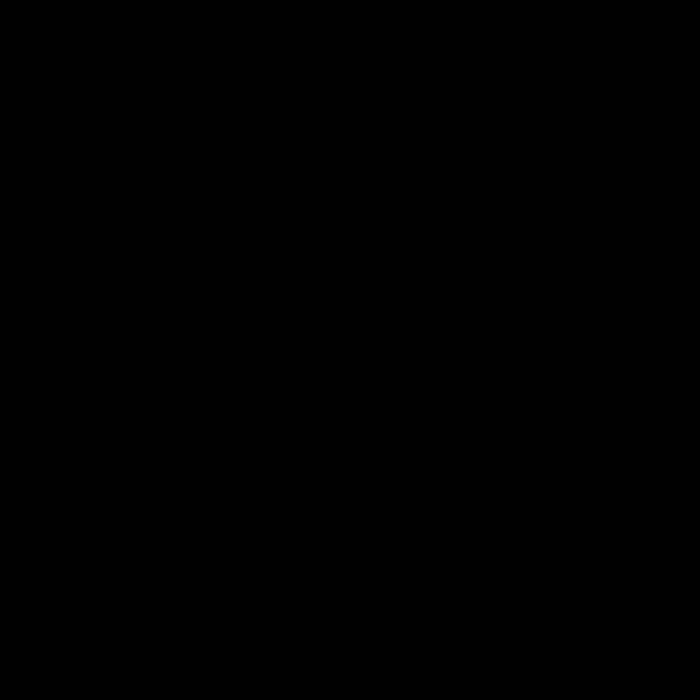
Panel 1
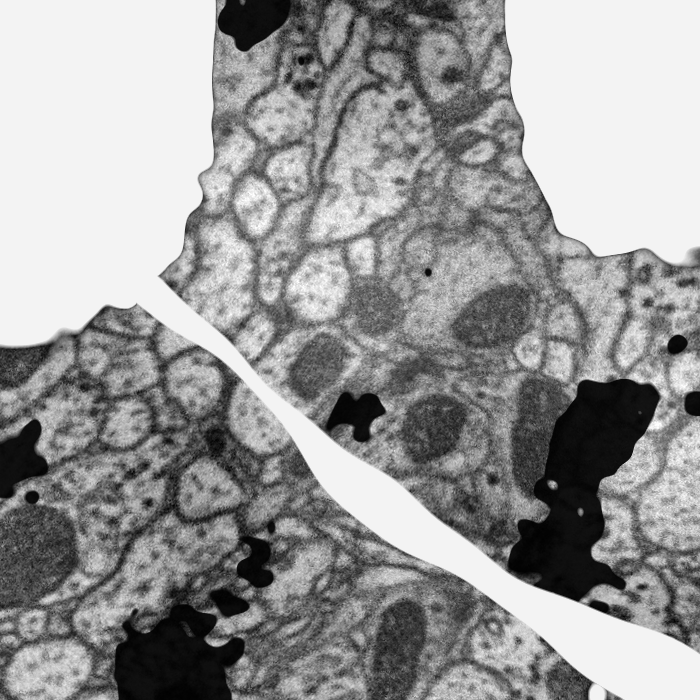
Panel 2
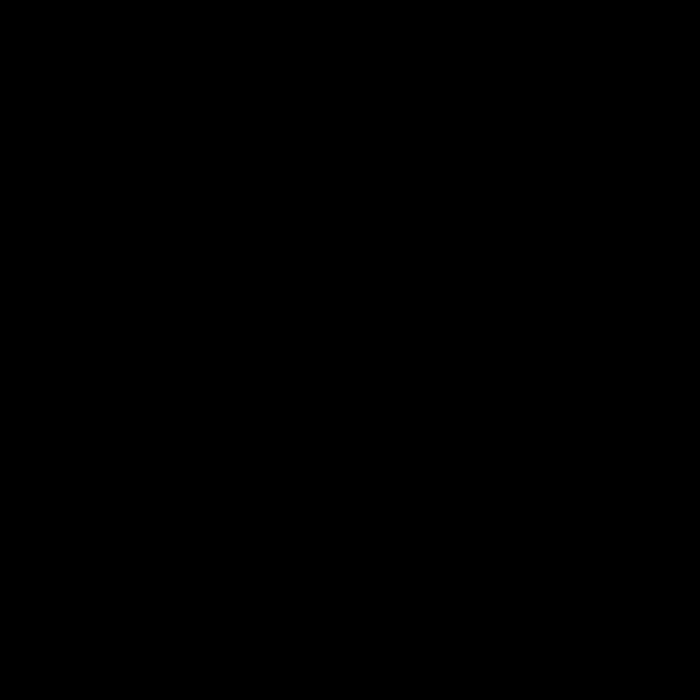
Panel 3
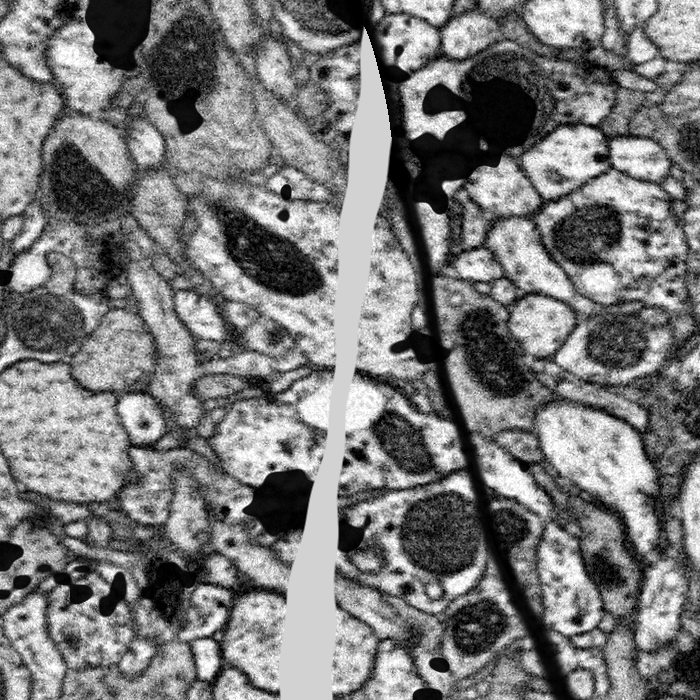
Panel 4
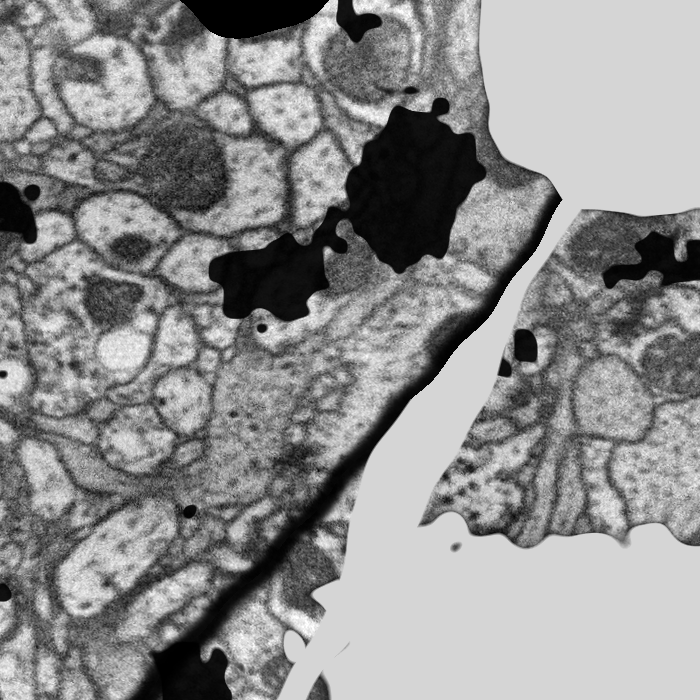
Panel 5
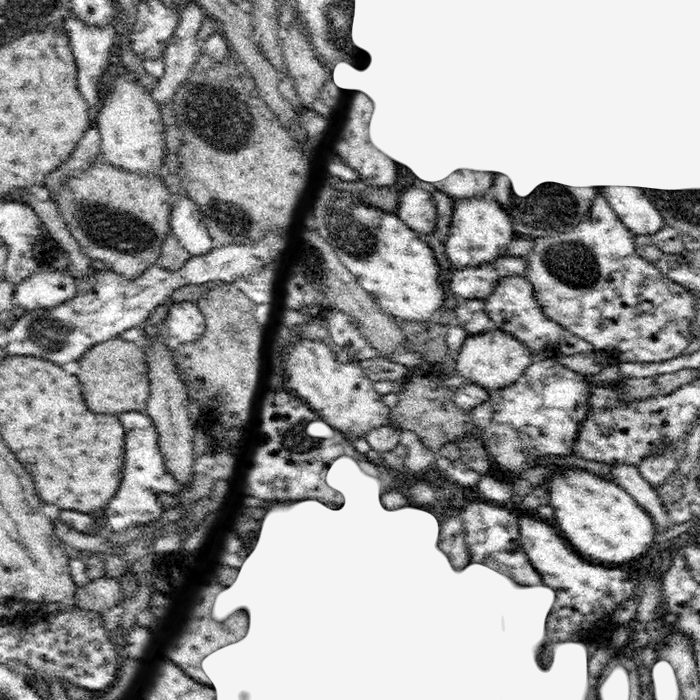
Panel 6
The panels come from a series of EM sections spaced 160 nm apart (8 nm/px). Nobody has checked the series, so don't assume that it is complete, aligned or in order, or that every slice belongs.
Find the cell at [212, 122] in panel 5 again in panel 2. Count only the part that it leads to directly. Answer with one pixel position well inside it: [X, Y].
[255, 207]

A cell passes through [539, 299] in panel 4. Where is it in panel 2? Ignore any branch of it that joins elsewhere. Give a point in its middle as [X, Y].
[202, 488]

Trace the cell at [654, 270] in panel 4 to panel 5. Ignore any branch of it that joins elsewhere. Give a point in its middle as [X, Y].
[93, 324]

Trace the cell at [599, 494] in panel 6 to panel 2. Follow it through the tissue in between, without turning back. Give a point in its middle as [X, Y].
[40, 674]

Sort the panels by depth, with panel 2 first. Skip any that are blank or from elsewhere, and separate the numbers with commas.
2, 6, 5, 4

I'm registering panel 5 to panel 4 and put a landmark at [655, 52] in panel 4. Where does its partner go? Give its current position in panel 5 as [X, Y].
[28, 127]

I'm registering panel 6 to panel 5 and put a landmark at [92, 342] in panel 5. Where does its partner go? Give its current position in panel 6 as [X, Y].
[594, 292]

